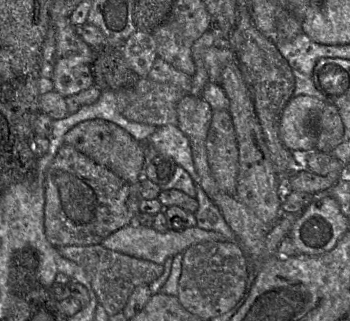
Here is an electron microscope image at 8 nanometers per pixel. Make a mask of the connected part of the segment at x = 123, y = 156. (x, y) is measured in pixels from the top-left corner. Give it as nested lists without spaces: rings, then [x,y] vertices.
[[[104,119],[85,120],[66,132],[64,143],[105,166],[129,184],[138,182],[144,163],[143,143],[115,123]]]

